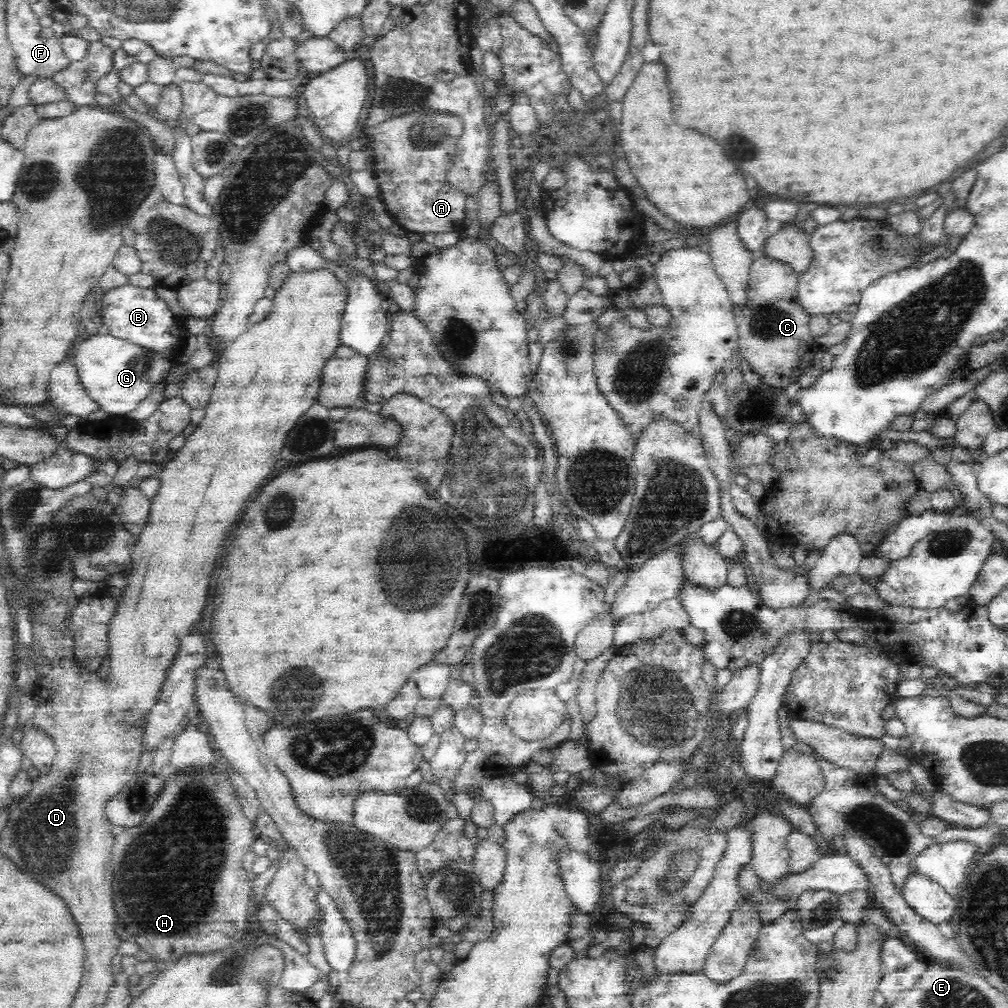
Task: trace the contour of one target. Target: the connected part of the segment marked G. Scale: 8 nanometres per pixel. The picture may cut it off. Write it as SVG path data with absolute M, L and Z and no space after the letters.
M99 331L94 335L82 336L76 343L76 354L74 354L74 367L80 385L88 393L88 396L98 406L98 409L107 412L110 416L129 416L137 405L148 396L152 386L158 382L162 374L168 372L171 361L166 362L162 355L153 350L135 346L122 338L116 338L110 334Z

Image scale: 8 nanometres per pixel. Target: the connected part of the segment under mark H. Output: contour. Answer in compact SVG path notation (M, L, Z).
M221 760L214 767L211 765L210 767L176 770L168 778L164 778L163 786L150 807L139 826L125 829L113 840L111 888L114 910L116 911L116 924L114 924L116 934L122 941L136 942L139 948L146 952L154 962L160 960L160 962L170 962L171 964L175 964L184 955L212 954L240 942L245 938L244 932L254 908L252 876L244 869L242 862L245 854L251 850L252 844L259 838L259 835L256 833L256 827L245 818L238 795L236 795L236 787L234 787L230 769Z

